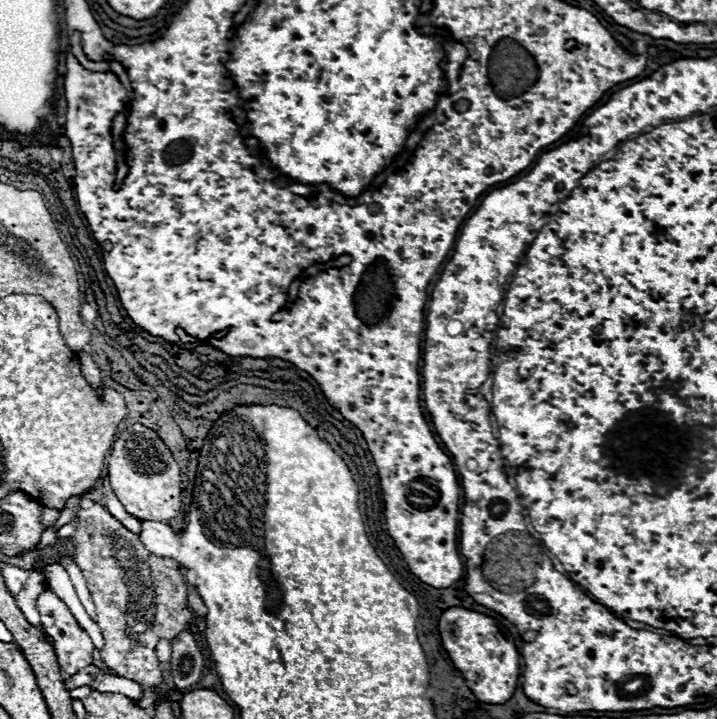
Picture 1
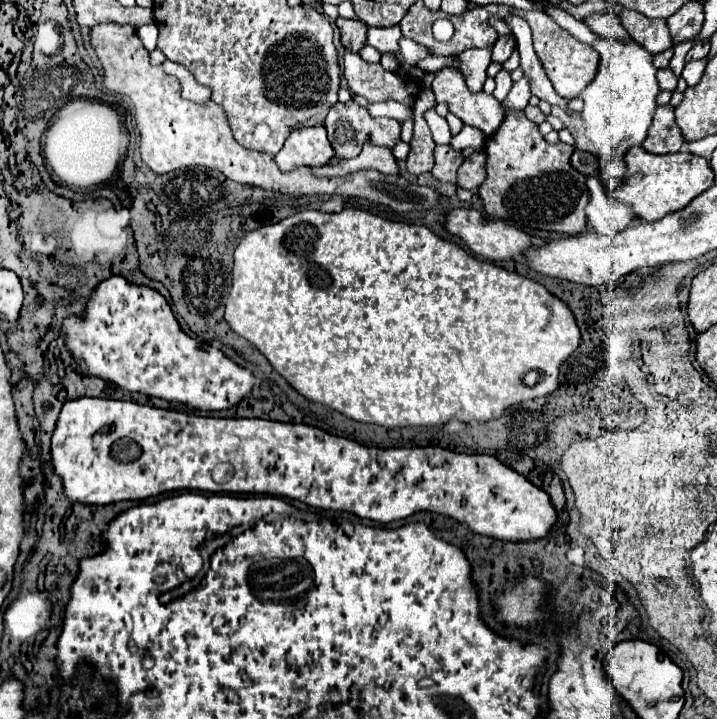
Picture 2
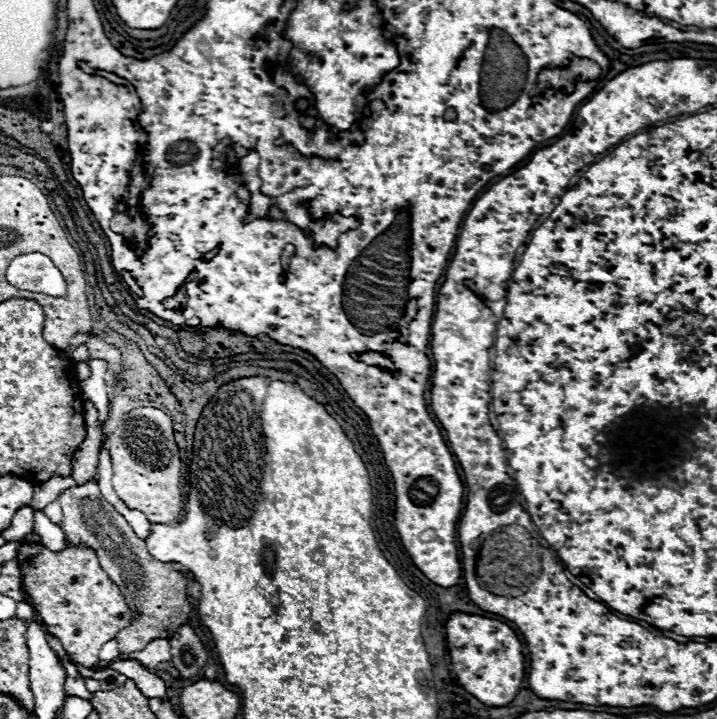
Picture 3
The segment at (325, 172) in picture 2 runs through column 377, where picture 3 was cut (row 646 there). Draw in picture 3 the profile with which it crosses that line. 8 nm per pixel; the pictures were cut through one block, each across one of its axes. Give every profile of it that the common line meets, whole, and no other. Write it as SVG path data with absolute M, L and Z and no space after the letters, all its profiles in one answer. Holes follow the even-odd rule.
M156 638L152 642L148 642L148 646L140 652L130 652L130 654L120 654L116 656L112 661L100 661L96 667L108 667L112 662L118 662L118 660L136 660L140 662L146 670L152 670L156 668L160 662L168 662L170 660L170 644L168 640L164 638Z

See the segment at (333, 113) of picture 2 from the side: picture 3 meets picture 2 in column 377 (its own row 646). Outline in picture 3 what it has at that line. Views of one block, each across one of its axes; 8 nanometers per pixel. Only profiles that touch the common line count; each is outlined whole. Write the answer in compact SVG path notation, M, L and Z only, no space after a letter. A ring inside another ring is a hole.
M94 480L62 492L58 504L64 512L62 530L68 542L92 548L108 578L118 584L120 592L124 592L128 608L140 614L132 620L128 628L122 628L114 638L122 654L142 650L154 638L170 638L182 624L188 622L190 602L186 592L186 578L178 570L174 570L170 562L158 562L148 554L146 542L138 538L130 524L124 520L124 516L118 514L102 498Z

